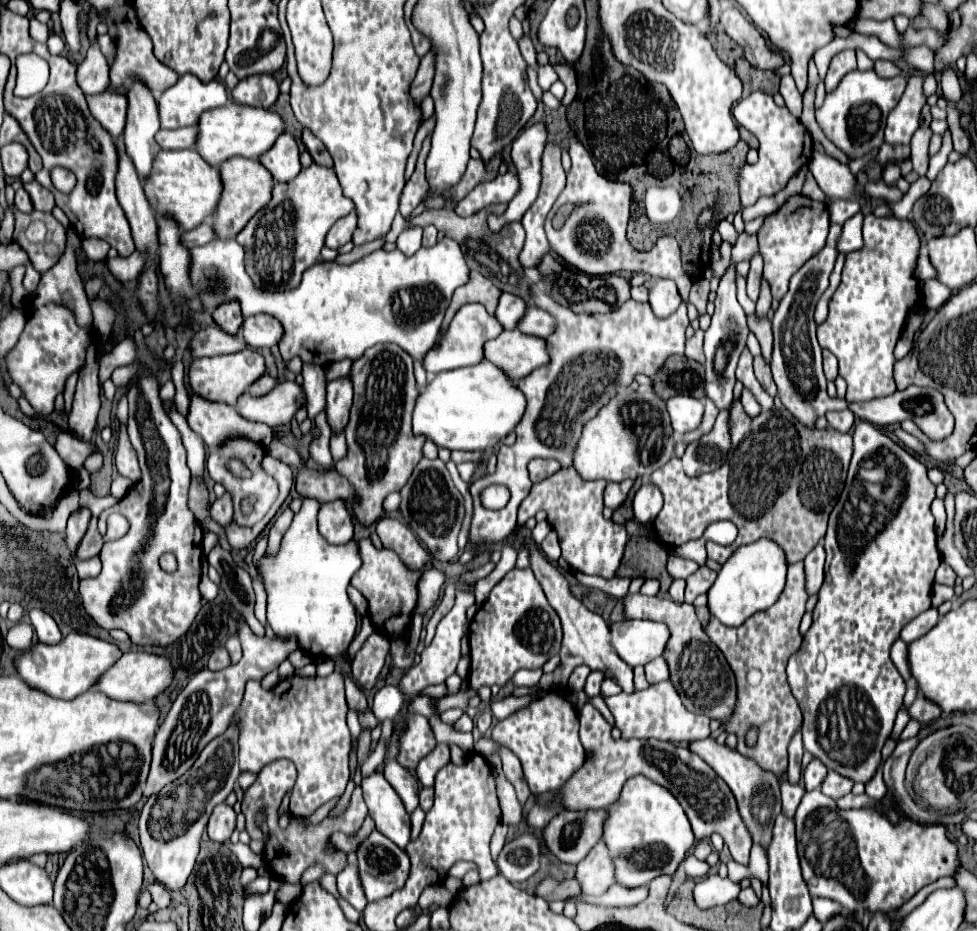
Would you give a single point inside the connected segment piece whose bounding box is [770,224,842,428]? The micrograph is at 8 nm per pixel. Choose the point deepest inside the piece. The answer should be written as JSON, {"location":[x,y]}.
{"location":[796,362]}

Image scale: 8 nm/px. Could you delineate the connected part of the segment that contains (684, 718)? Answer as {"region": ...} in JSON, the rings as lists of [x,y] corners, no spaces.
{"region":[[[660,682],[650,686],[648,690],[634,694],[618,694],[604,698],[610,712],[616,718],[616,726],[622,730],[622,738],[656,738],[668,742],[694,742],[710,736],[710,718],[692,714],[684,708],[676,688],[672,682]]]}

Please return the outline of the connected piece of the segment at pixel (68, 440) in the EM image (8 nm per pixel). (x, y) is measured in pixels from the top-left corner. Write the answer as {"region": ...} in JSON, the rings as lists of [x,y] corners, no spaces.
{"region":[[[64,432],[64,434],[60,434],[58,440],[56,440],[56,450],[58,450],[58,454],[66,460],[66,464],[68,464],[70,468],[78,470],[78,468],[84,464],[84,460],[86,460],[90,454],[96,452],[96,446],[94,446],[92,442],[82,442],[82,440],[74,438],[72,434]]]}

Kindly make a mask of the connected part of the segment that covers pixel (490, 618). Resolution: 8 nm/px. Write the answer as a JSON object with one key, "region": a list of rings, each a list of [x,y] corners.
{"region":[[[510,570],[490,592],[488,600],[484,602],[484,606],[476,612],[472,624],[470,624],[470,684],[472,688],[480,688],[480,686],[504,686],[516,670],[520,668],[540,668],[550,656],[556,656],[560,650],[560,642],[562,642],[562,628],[560,628],[560,618],[554,612],[554,608],[548,604],[548,600],[544,598],[544,592],[538,584],[538,580],[534,578],[532,570]]]}

